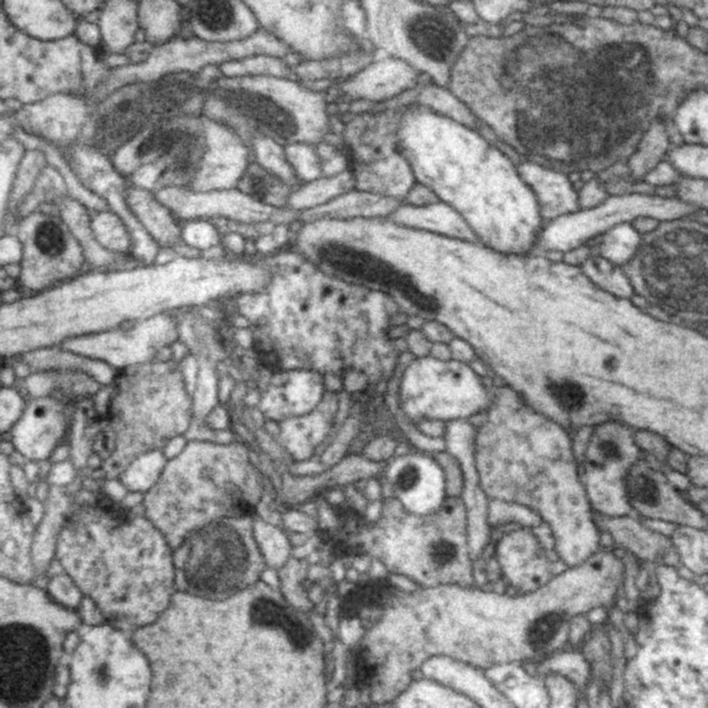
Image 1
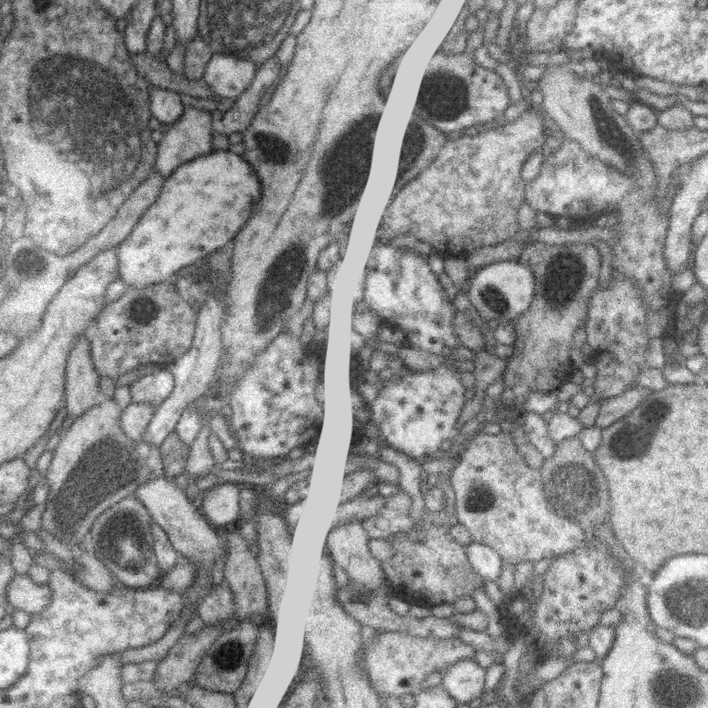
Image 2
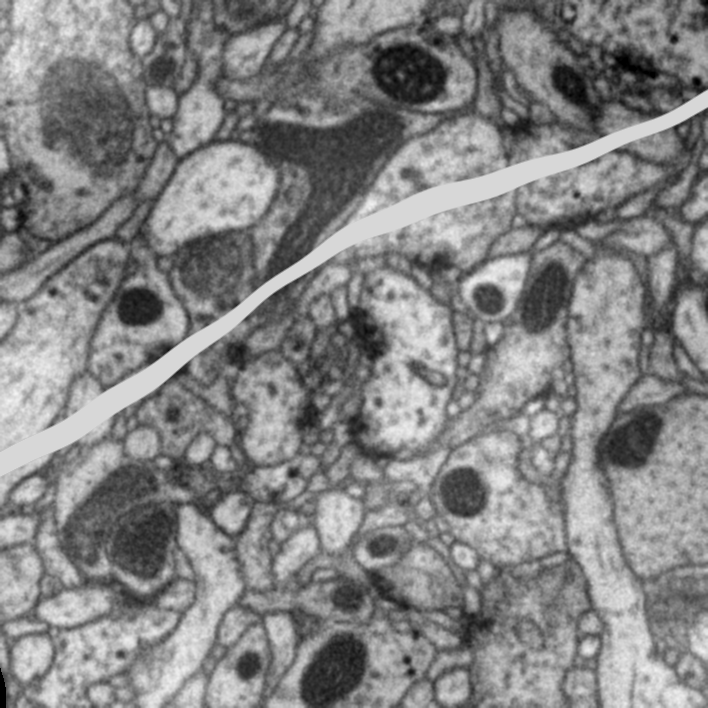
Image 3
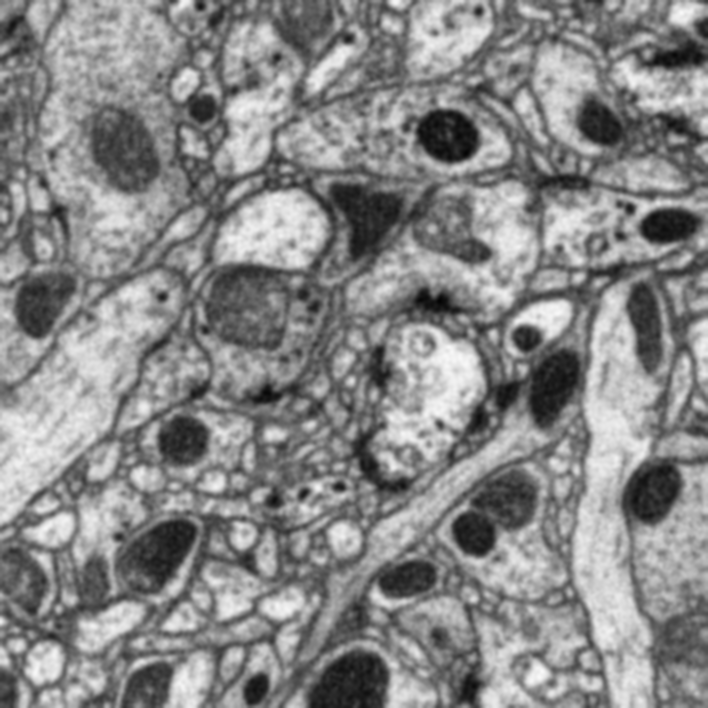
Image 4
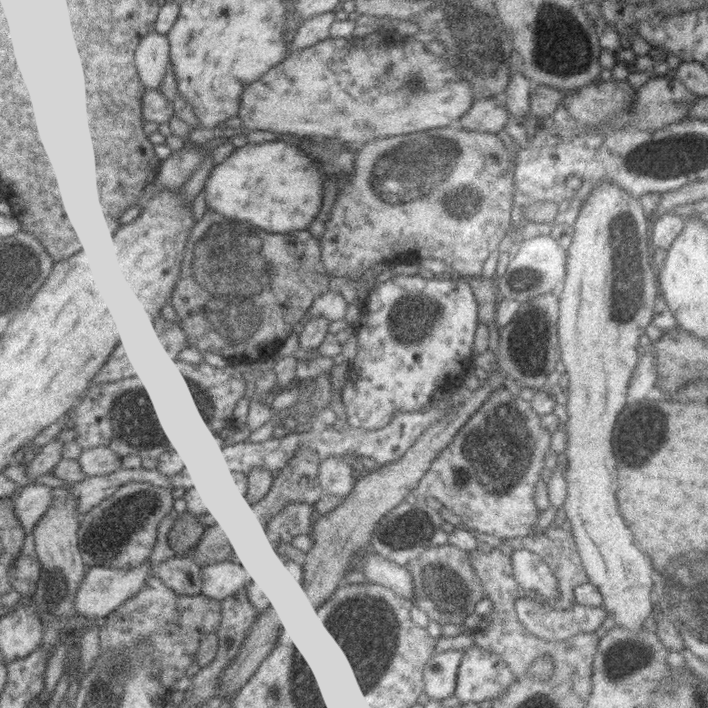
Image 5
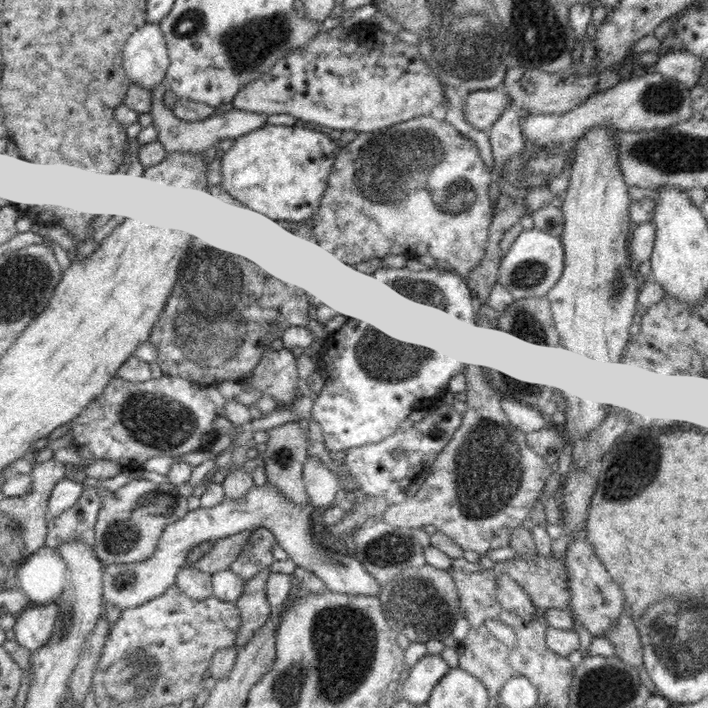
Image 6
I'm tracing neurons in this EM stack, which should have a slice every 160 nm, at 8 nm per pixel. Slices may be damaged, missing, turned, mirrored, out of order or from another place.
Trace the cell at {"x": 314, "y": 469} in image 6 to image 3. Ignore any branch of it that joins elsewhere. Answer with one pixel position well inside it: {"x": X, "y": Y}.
{"x": 336, "y": 516}

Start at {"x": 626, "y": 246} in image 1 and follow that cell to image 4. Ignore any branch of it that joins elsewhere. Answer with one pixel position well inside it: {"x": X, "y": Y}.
{"x": 349, "y": 47}

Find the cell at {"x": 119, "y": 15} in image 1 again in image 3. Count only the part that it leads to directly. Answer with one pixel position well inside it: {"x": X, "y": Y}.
{"x": 73, "y": 607}

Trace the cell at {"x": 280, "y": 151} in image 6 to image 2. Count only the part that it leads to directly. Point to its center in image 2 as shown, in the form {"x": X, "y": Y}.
{"x": 201, "y": 206}

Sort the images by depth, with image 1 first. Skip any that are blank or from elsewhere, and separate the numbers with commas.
1, 2, 3, 4, 5, 6

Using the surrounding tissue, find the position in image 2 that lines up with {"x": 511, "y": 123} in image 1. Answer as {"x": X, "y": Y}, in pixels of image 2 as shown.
{"x": 113, "y": 199}

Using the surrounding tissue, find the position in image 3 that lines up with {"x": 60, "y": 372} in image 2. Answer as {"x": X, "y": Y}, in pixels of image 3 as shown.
{"x": 63, "y": 364}

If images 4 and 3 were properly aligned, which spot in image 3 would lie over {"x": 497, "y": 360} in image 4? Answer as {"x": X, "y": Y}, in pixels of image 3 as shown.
{"x": 472, "y": 318}

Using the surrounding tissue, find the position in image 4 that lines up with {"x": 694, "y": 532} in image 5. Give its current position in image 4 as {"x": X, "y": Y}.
{"x": 699, "y": 596}

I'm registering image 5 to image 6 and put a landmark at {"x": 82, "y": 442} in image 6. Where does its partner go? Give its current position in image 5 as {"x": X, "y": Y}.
{"x": 64, "y": 441}

